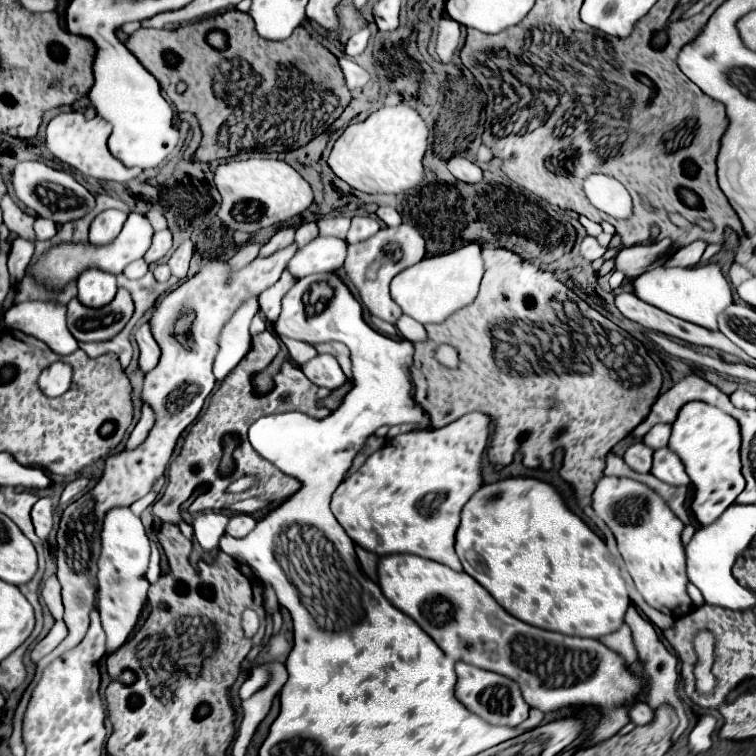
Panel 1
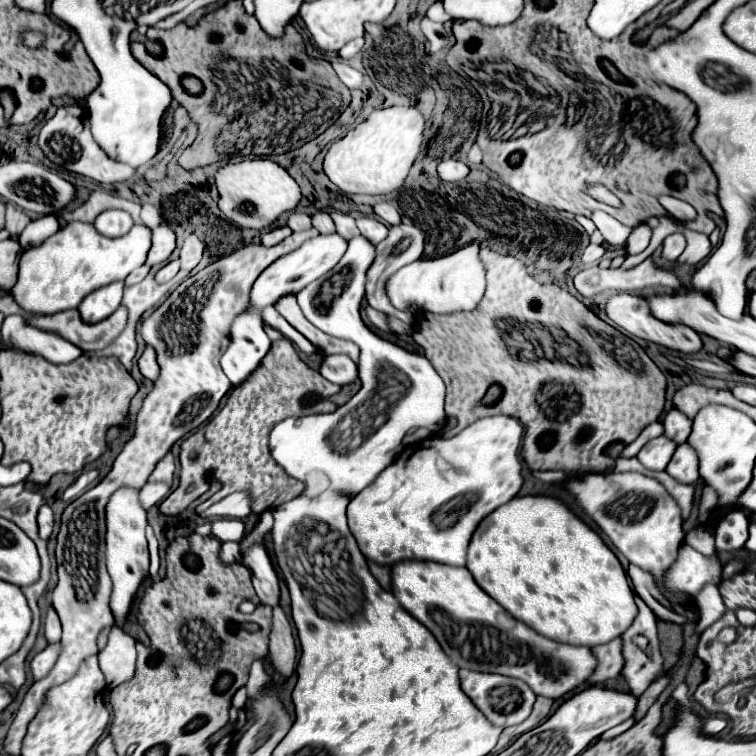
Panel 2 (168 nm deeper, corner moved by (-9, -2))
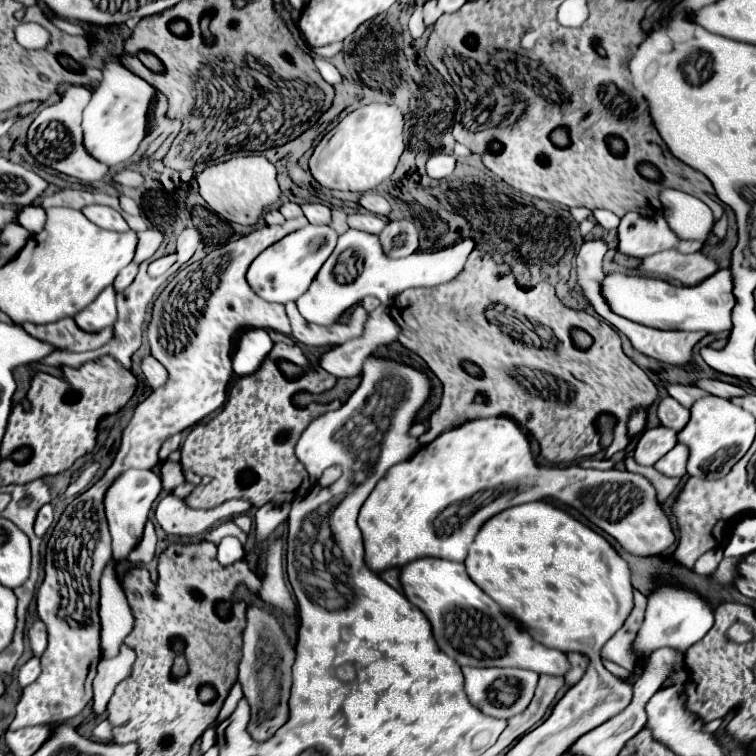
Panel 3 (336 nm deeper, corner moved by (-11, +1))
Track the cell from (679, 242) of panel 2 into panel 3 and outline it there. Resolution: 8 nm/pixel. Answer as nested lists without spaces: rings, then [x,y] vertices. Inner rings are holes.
[[[628,212],[618,226],[618,250],[622,254],[628,256],[636,256],[636,258],[644,258],[644,256],[652,256],[660,250],[668,250],[668,248],[676,248],[684,254],[692,254],[702,250],[702,242],[686,242],[680,240],[670,226],[666,224],[666,220],[662,216],[654,216],[654,218],[644,218],[638,212]]]

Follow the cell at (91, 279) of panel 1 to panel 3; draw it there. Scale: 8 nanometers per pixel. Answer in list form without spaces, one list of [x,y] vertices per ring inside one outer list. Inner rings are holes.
[[[112,286],[104,288],[104,292],[98,294],[98,298],[84,308],[82,312],[78,312],[74,316],[76,326],[80,326],[84,332],[100,332],[108,326],[112,326],[116,322],[116,292]]]

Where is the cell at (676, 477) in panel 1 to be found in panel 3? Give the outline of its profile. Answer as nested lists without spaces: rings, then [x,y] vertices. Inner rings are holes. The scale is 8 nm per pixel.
[[[676,444],[664,458],[660,458],[654,468],[664,476],[686,476],[686,460],[688,460],[688,448],[684,444]]]

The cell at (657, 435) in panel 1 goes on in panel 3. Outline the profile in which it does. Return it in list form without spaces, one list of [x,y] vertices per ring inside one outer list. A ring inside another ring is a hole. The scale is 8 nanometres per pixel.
[[[666,396],[658,402],[658,418],[660,418],[662,426],[680,432],[688,424],[690,410],[684,408],[680,402],[676,402],[674,398]]]

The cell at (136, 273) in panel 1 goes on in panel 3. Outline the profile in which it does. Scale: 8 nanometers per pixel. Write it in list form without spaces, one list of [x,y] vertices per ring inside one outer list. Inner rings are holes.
[[[132,262],[124,268],[113,282],[116,292],[126,289],[132,283],[132,280],[134,280],[136,272],[138,272],[138,266],[136,266],[136,264],[132,264]]]

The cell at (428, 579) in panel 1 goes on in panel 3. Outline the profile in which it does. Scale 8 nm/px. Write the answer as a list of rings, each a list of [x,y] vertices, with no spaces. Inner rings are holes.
[[[420,558],[402,568],[400,582],[406,598],[430,620],[438,648],[460,666],[512,666],[550,676],[566,674],[568,660],[564,652],[544,648],[528,632],[518,630],[520,626],[512,618],[508,620],[500,606],[476,584],[472,584],[464,564],[442,558]]]

